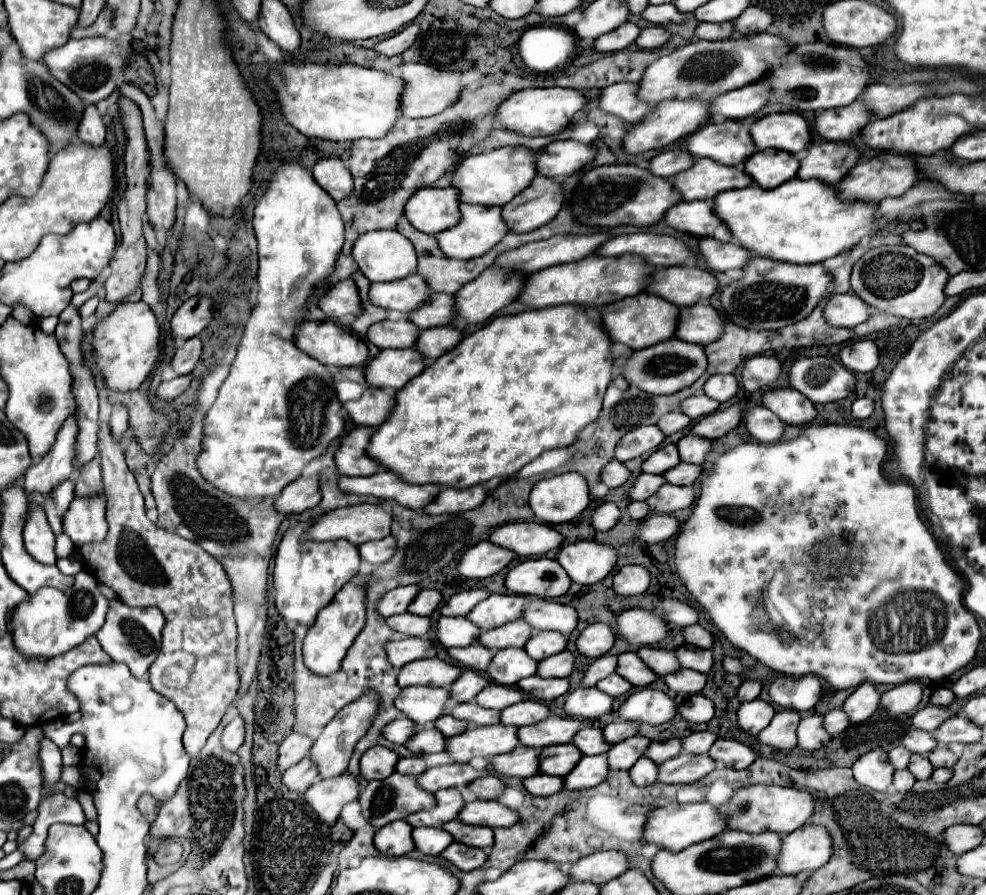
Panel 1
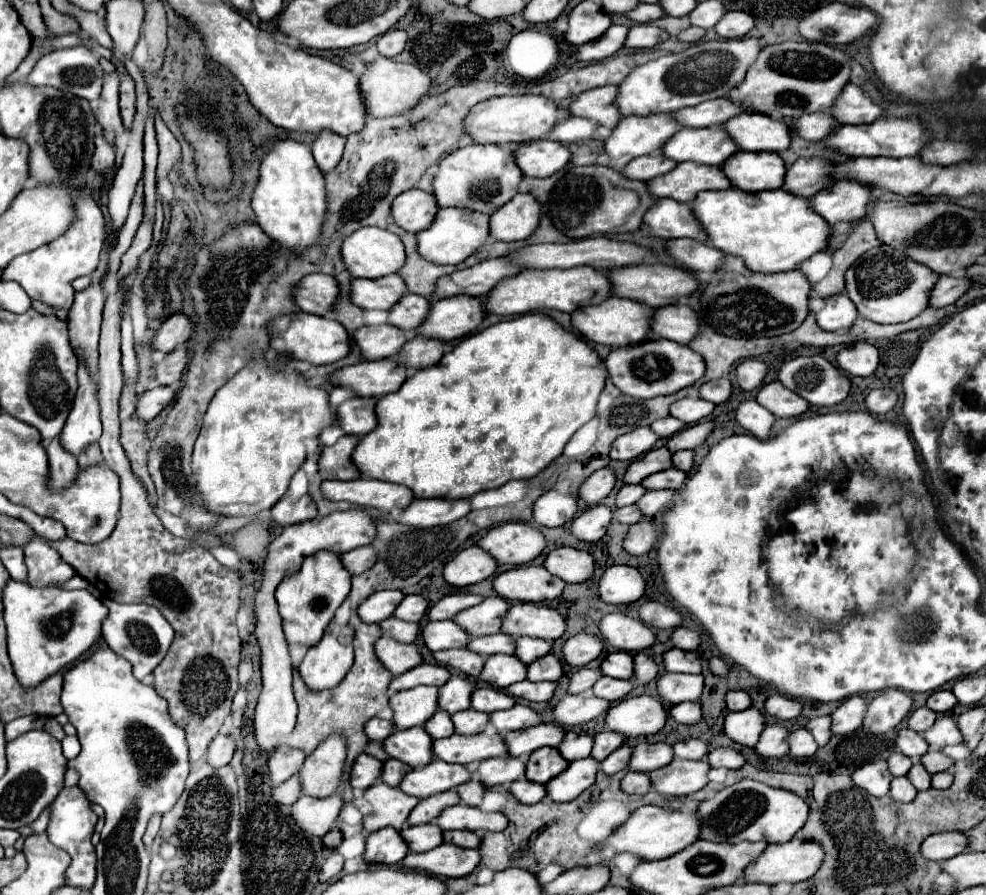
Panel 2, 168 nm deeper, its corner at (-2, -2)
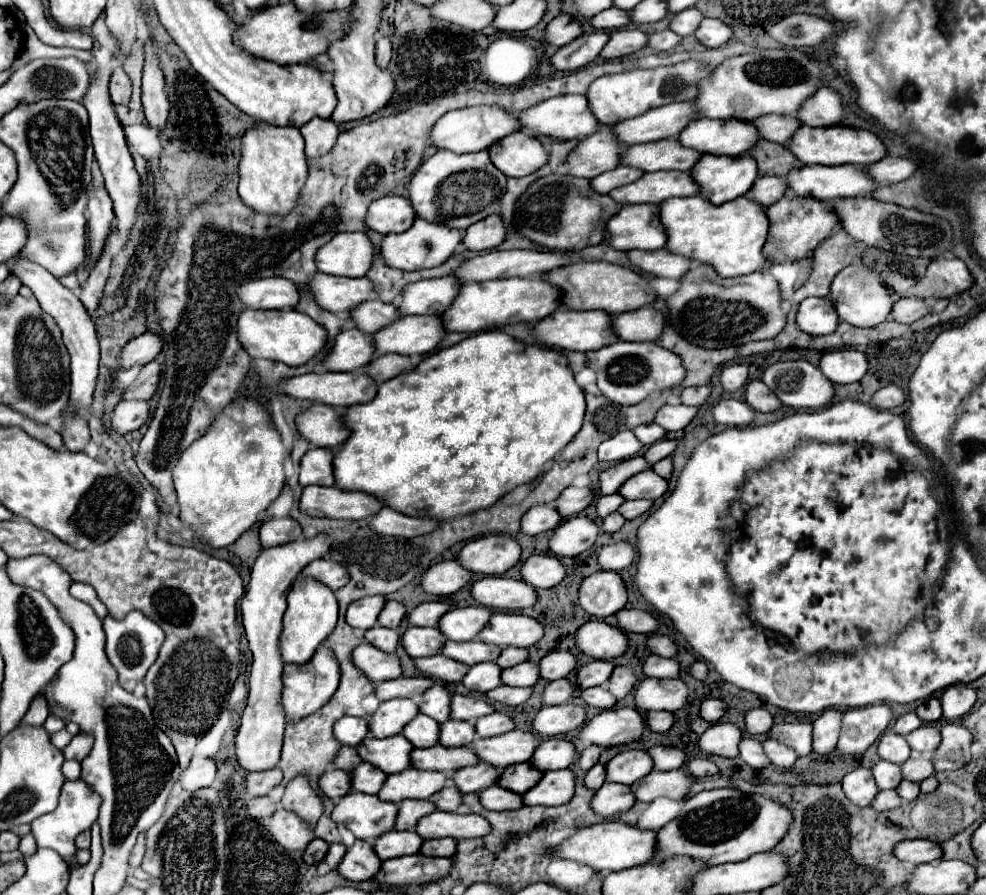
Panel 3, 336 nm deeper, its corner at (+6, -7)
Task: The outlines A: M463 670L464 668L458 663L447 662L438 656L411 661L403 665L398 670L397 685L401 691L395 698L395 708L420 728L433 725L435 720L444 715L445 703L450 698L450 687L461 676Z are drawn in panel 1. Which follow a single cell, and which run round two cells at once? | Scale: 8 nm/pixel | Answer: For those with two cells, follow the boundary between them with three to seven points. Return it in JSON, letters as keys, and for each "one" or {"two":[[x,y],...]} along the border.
{"A":{"two":[[401,688],[417,684],[449,688]]}}

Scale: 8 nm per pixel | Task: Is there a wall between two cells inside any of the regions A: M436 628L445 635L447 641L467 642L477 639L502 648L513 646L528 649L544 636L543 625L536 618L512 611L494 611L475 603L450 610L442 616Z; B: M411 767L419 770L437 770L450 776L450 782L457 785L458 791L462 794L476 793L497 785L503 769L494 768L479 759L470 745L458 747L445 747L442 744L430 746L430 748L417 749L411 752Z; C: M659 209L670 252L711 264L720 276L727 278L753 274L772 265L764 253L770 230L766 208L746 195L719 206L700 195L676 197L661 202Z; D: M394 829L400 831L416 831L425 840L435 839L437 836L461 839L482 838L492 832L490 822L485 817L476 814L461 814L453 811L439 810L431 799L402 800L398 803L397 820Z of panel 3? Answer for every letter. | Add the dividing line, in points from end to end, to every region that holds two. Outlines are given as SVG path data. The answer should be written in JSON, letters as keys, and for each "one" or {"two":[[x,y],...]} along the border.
{"A":{"two":[[493,610],[488,622],[478,632],[476,638]]},"B":{"two":[[482,761],[456,769],[450,774]]},"C":"one","D":{"two":[[438,809],[425,815],[416,824],[416,830]]}}

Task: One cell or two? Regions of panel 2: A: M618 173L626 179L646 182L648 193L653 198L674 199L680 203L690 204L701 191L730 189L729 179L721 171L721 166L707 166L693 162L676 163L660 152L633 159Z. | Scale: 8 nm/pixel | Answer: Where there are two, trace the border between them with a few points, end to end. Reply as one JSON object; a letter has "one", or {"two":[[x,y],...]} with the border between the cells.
{"A":{"two":[[677,163],[671,170],[645,181]]}}

